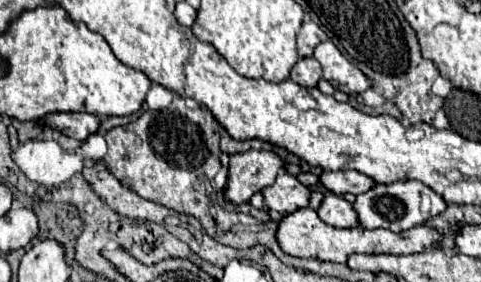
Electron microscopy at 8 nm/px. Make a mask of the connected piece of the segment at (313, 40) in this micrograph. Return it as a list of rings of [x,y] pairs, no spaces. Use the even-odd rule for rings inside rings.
[[[305,21],[297,35],[299,57],[313,57],[313,49],[325,39],[327,39],[327,35],[319,29],[319,25],[315,25],[313,21]]]

